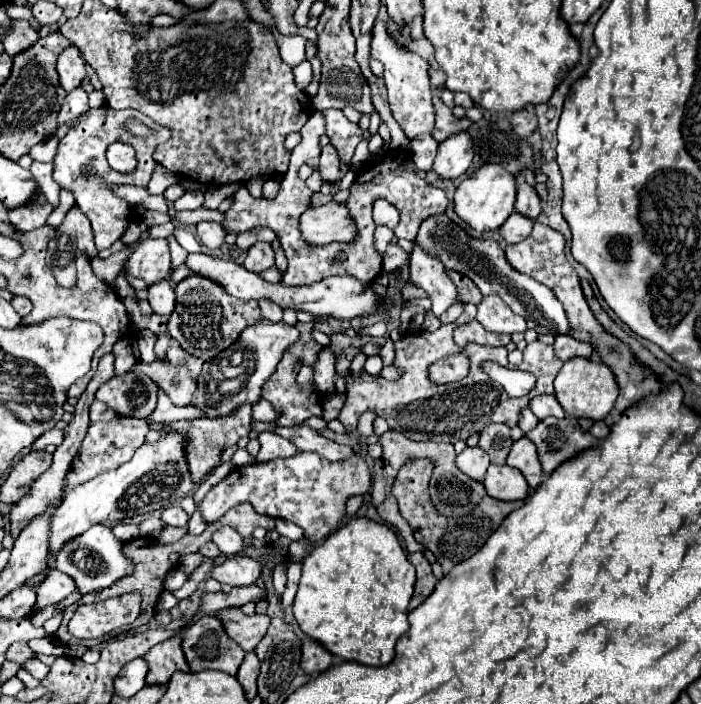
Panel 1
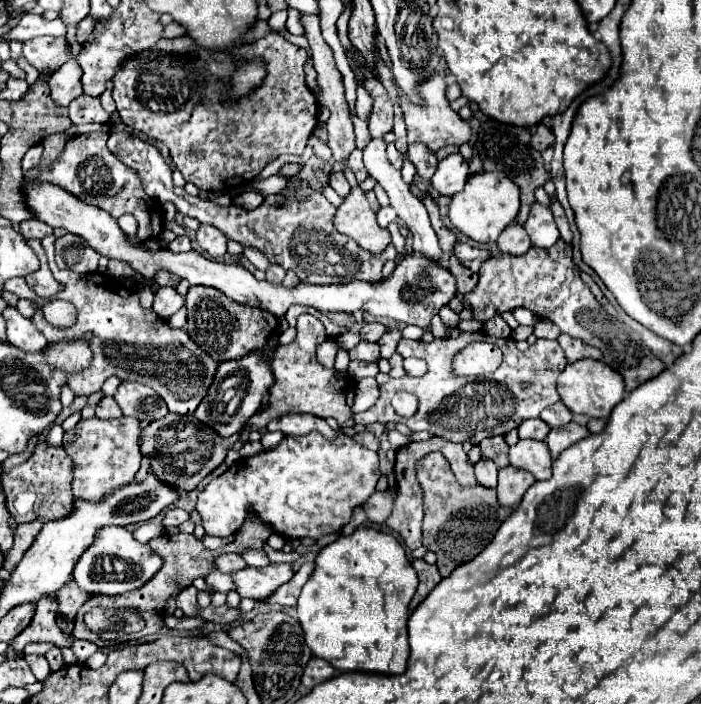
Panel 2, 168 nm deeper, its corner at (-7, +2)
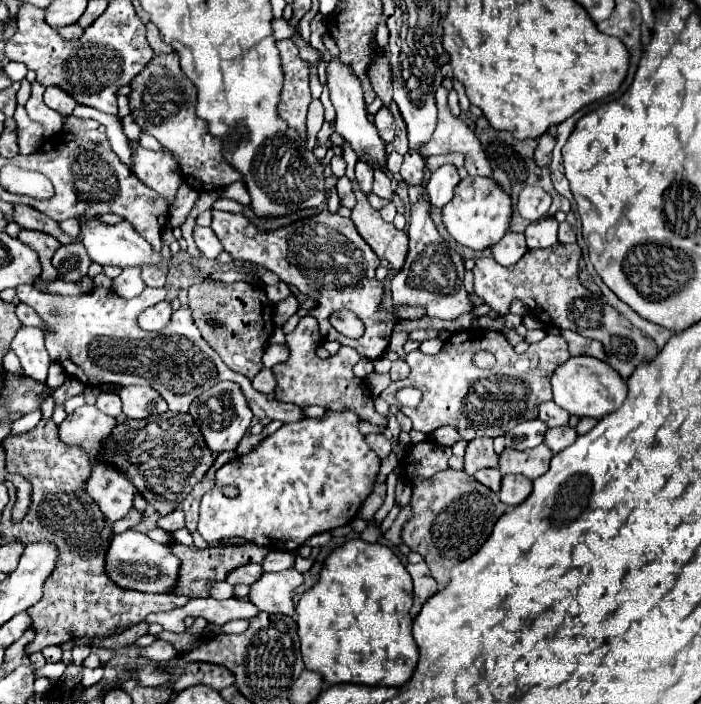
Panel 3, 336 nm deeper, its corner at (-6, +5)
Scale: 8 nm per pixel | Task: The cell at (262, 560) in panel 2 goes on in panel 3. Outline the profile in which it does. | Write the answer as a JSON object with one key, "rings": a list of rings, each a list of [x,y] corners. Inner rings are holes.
{"rings":[[[269,550],[267,558],[261,566],[265,572],[279,572],[283,568],[291,568],[293,566],[293,554],[281,554],[281,550],[279,552]]]}

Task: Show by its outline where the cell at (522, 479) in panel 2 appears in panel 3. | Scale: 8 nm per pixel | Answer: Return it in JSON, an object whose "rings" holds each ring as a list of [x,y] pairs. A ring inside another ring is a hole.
{"rings":[[[505,474],[501,480],[499,498],[507,506],[521,504],[531,494],[531,480],[521,474]]]}

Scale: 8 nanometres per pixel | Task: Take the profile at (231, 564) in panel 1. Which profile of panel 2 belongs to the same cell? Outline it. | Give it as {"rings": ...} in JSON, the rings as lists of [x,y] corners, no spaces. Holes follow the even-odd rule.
{"rings":[[[272,563],[268,567],[248,567],[242,573],[234,573],[234,583],[238,587],[240,597],[248,597],[254,601],[264,601],[274,593],[280,585],[288,583],[294,577],[292,565]]]}

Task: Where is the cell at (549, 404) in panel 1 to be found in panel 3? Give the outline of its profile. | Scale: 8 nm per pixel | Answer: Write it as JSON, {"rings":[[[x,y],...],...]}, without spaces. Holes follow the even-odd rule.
{"rings":[[[553,400],[539,406],[539,420],[543,420],[549,428],[565,426],[569,422],[569,412],[561,410]]]}

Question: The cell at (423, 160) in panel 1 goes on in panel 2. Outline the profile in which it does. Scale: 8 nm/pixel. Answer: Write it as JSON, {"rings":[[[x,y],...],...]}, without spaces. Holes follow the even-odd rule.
{"rings":[[[410,145],[410,147],[408,147],[408,159],[414,163],[416,173],[418,173],[422,179],[430,179],[430,177],[434,175],[436,165],[438,165],[436,155],[430,153],[424,145]]]}

